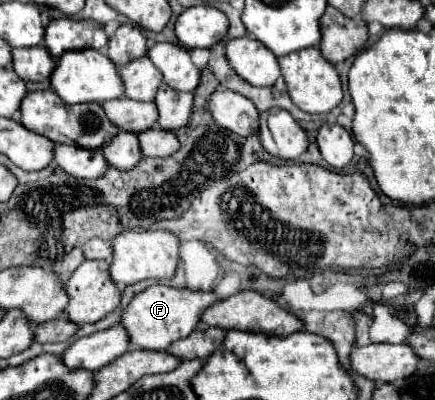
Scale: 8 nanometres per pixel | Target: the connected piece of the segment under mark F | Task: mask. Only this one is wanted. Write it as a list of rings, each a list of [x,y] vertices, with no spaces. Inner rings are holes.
[[[158,283],[134,295],[134,299],[122,311],[120,325],[126,329],[128,339],[134,347],[144,351],[164,351],[166,345],[188,337],[198,327],[202,309],[210,307],[214,301],[218,301],[218,297],[212,291],[198,293],[190,289],[172,289]]]

